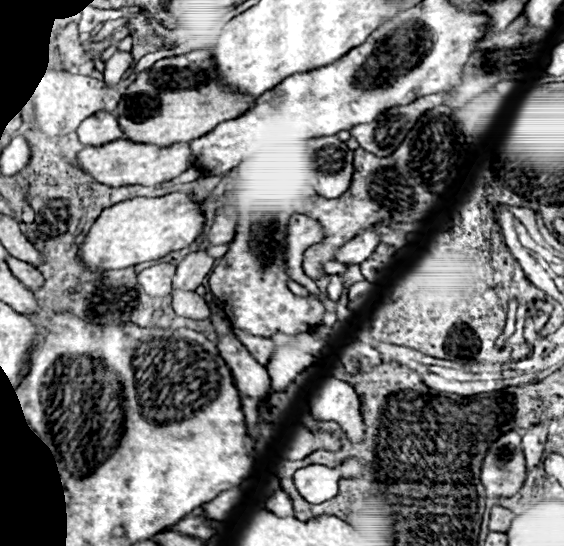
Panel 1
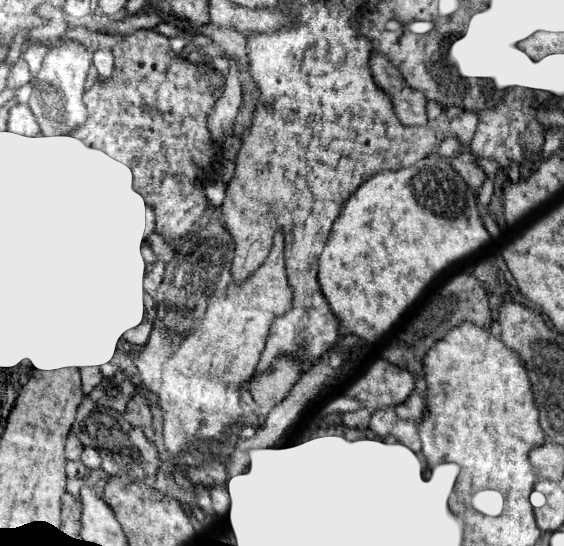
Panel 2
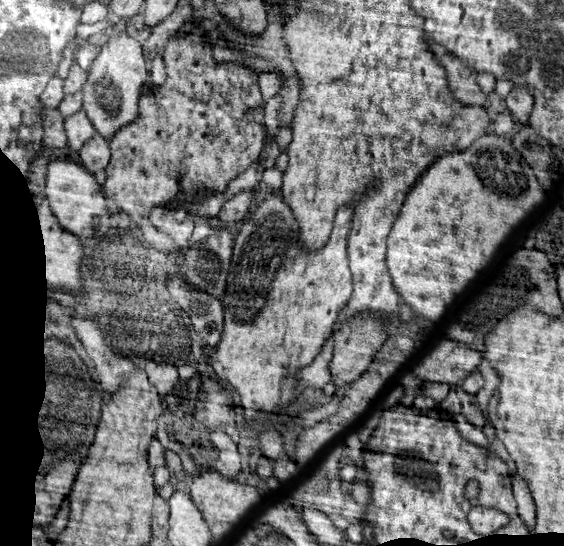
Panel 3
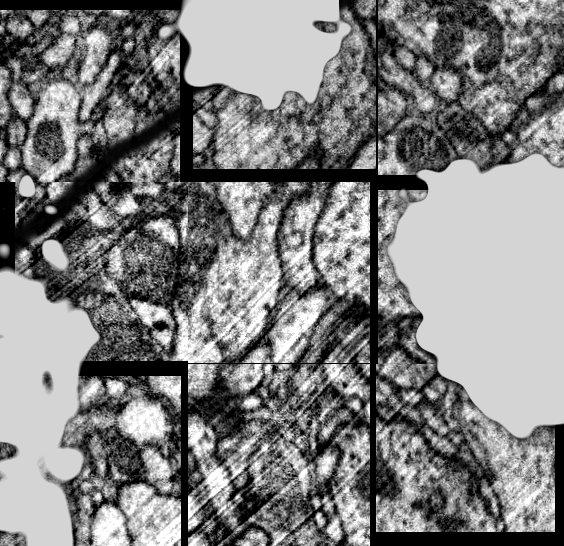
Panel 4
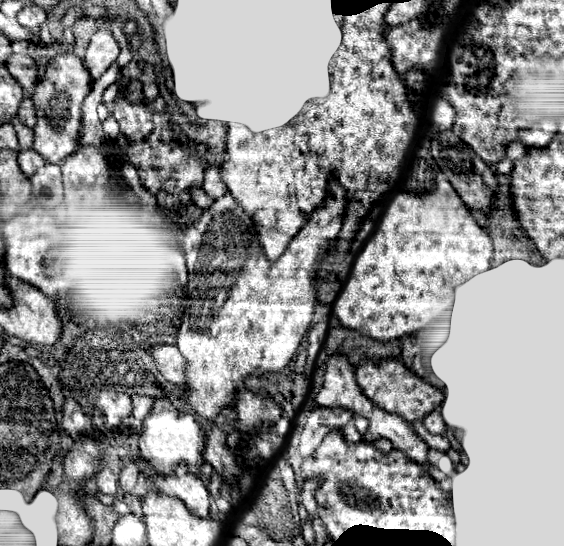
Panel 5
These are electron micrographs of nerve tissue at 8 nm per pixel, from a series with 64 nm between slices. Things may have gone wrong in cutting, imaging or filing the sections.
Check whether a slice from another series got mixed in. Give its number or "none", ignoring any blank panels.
1

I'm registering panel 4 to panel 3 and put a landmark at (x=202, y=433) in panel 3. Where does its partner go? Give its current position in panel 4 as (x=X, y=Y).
(x=132, y=446)

